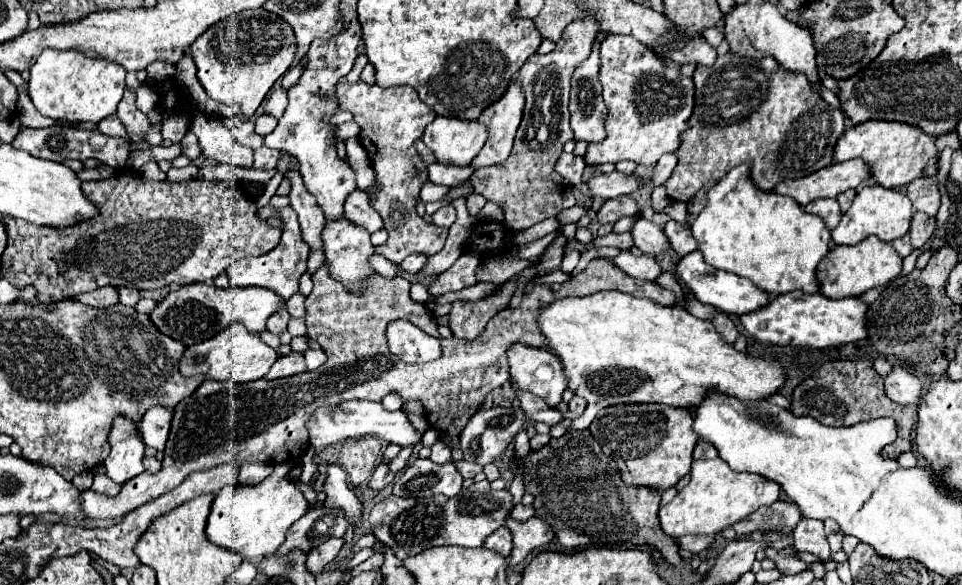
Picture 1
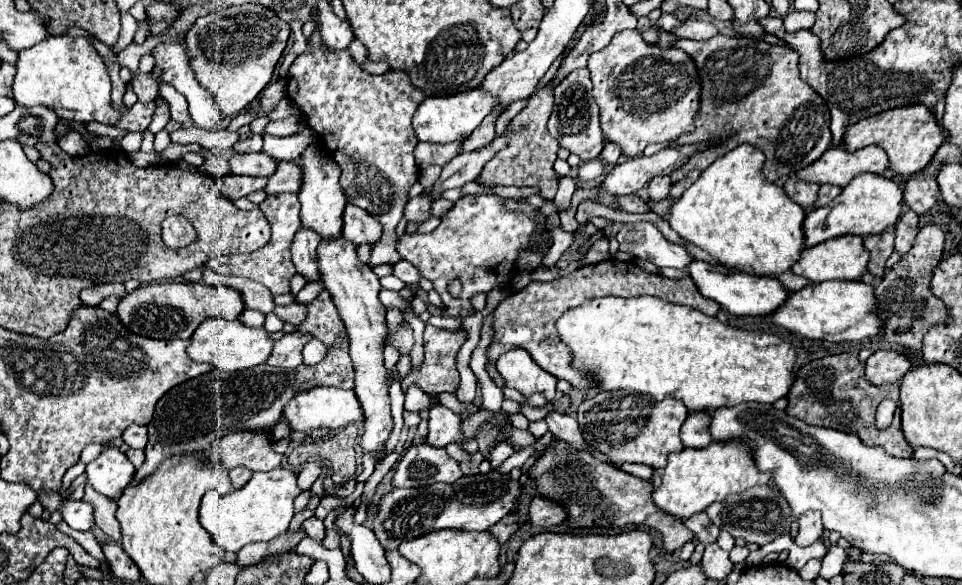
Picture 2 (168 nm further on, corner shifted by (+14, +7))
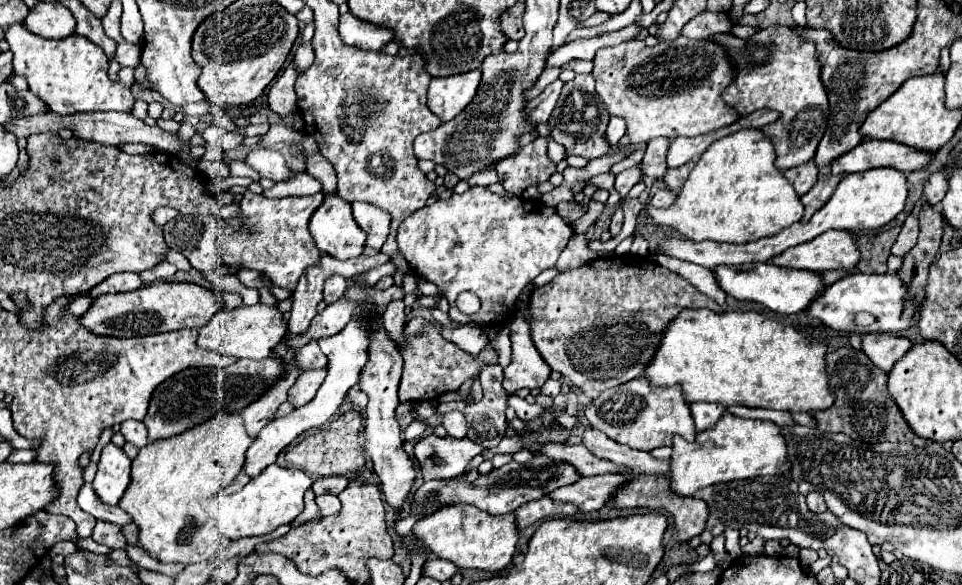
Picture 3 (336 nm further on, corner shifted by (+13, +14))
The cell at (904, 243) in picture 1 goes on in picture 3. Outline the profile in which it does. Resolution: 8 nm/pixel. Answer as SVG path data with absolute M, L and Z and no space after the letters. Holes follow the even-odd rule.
M899 227L885 229L881 233L861 235L861 259L857 271L861 273L887 273L887 257L891 255L891 245L899 235Z

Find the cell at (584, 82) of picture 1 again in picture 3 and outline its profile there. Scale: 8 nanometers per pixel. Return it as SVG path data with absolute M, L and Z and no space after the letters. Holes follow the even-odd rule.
M577 75L573 81L565 83L563 93L549 117L551 137L565 147L565 155L581 155L587 161L607 155L609 141L605 137L609 113L605 109L605 103L595 91L595 79L593 75Z

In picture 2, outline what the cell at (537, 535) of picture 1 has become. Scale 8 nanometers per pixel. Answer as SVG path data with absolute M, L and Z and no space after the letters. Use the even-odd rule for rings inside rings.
M536 496L528 510L528 522L536 528L556 526L564 522L564 510L556 508L556 504L550 504L550 500L540 500L540 496Z

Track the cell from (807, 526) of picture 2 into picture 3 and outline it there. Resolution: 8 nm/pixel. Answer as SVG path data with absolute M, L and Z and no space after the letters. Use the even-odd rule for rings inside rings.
M809 493L809 495L807 495L807 505L809 505L809 509L811 509L813 513L823 513L823 511L827 511L827 505L825 505L825 499L823 499L821 493Z

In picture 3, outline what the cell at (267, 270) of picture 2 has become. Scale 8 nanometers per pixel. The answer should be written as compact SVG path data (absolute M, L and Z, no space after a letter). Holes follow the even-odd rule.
M247 191L241 199L241 209L237 217L218 222L217 243L220 257L223 257L227 265L255 269L261 275L265 275L273 285L289 289L293 293L305 269L321 259L321 251L315 247L315 241L307 225L311 215L323 203L323 199L325 193L315 193L311 197L267 199L263 195L255 195Z

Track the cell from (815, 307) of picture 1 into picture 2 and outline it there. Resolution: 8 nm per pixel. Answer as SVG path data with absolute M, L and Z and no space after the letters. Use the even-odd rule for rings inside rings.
M820 282L808 284L798 292L790 292L784 304L780 304L772 314L768 314L770 322L786 328L802 338L810 340L828 340L828 342L846 342L846 340L862 340L868 336L876 336L880 332L882 322L874 314L874 288L864 282Z

